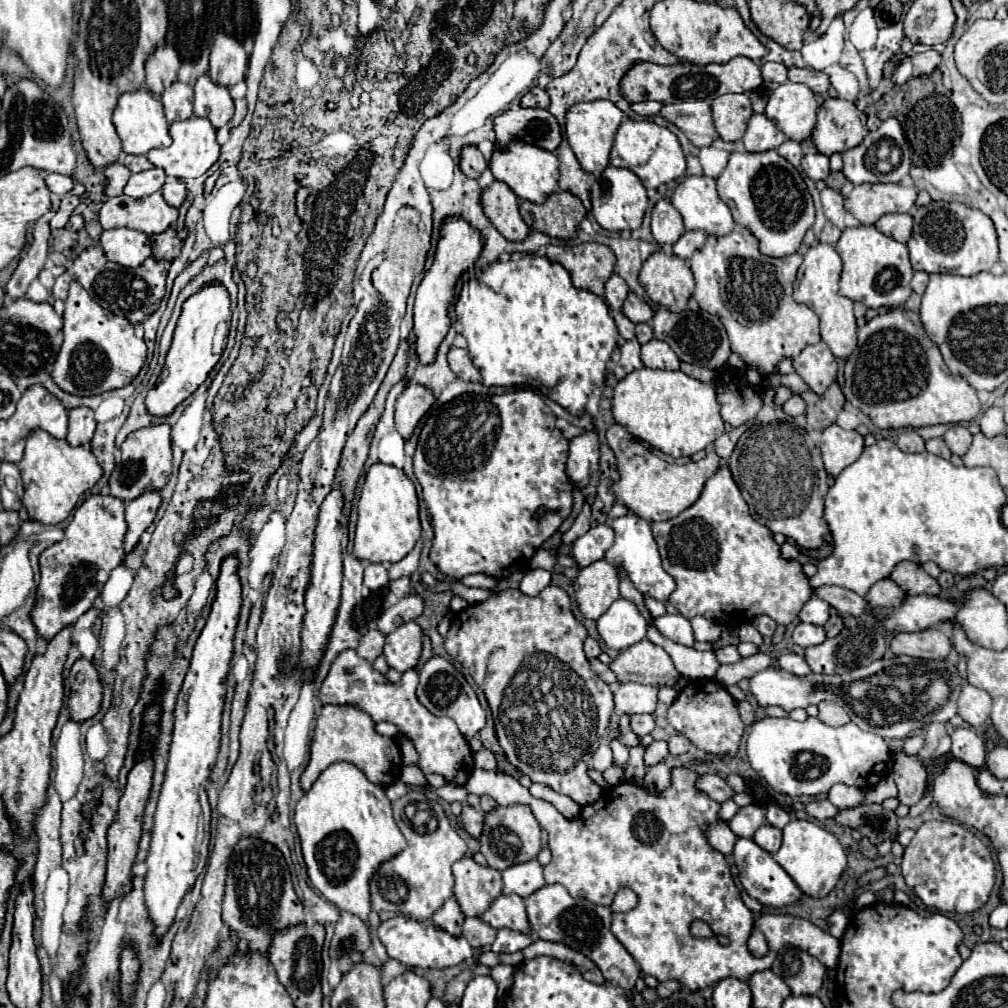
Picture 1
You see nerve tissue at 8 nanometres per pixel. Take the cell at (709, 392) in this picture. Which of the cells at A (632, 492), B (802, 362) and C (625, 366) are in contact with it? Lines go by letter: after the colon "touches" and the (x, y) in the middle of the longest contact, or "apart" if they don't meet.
A: touches (627, 428)
B: apart
C: touches (630, 372)

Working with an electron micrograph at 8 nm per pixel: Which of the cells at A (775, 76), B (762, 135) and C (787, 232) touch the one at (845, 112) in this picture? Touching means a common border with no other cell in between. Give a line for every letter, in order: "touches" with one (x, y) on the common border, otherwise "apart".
A: apart
B: apart
C: apart

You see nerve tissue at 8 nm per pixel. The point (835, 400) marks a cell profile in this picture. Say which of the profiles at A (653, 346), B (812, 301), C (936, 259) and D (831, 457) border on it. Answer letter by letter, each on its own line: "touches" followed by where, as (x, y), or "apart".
A: apart
B: apart
C: apart
D: touches (826, 426)

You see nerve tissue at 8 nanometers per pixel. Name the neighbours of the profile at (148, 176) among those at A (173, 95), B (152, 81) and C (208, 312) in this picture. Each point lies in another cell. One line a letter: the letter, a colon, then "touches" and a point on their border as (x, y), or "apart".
A: apart
B: apart
C: apart

